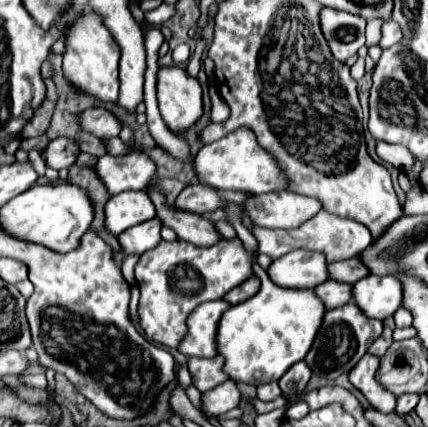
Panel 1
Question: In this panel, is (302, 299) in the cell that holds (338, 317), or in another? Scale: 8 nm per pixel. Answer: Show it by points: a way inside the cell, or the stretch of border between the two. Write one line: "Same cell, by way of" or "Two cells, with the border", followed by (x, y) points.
Two cells, with the border (304, 361), (308, 351), (312, 348), (312, 343), (315, 341), (320, 327), (323, 325), (324, 315), (328, 311)

